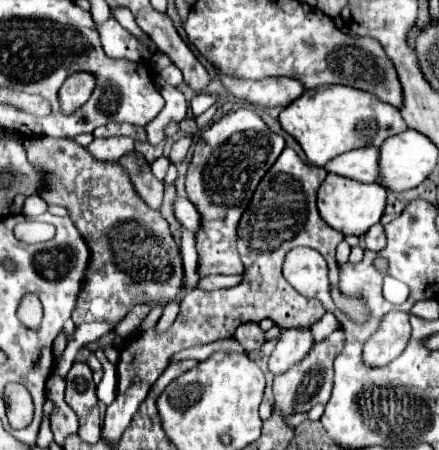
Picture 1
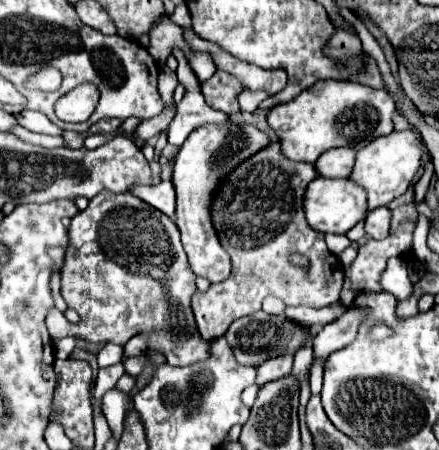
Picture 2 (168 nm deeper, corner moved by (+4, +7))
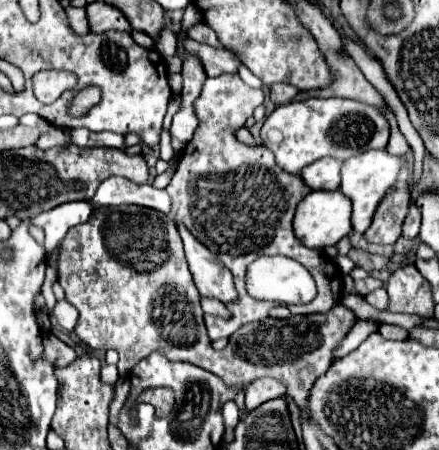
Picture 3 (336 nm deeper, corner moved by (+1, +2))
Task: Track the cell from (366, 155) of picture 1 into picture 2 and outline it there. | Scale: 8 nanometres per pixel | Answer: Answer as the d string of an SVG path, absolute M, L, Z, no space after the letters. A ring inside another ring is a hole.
M332 148L316 160L316 170L324 178L348 178L356 160L354 148Z

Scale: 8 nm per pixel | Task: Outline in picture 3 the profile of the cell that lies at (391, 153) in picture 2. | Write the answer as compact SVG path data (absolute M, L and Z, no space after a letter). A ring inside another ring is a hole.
M375 149L373 151L365 151L365 153L361 153L357 157L351 157L351 159L347 159L343 163L343 167L341 167L341 187L339 189L353 203L351 225L353 225L355 231L363 233L369 227L377 205L381 203L385 193L395 185L399 169L401 169L401 163L403 163L401 157L391 155L385 149L381 149L381 151L375 151Z

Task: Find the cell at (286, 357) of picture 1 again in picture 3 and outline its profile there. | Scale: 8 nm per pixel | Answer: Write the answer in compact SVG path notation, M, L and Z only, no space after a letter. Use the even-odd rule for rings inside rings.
M257 379L247 385L247 395L245 395L245 411L257 409L261 403L269 399L277 399L285 395L285 385L273 379Z

